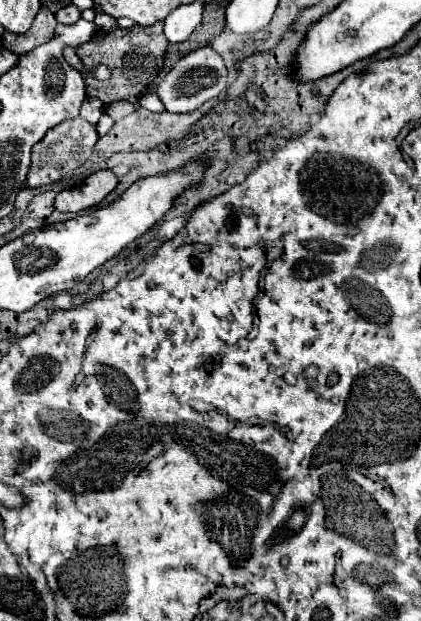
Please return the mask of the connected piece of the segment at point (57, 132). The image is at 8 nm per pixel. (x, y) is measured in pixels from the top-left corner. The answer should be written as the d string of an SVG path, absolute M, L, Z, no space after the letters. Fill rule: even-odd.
M84 118L64 120L56 128L48 130L44 140L38 142L32 148L32 166L30 166L28 180L26 180L28 186L38 188L38 186L44 186L44 184L52 184L52 182L60 180L64 174L68 174L68 172L76 170L78 166L82 166L90 158L96 140L98 140L96 124L90 124Z

